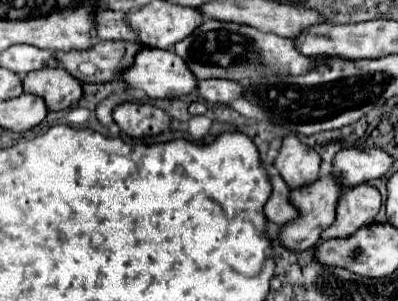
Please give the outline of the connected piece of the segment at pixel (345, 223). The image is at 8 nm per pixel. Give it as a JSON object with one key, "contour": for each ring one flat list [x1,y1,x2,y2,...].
{"contour":[[361,183,351,189,345,189,345,193,339,197,337,203,335,223,321,233,321,239,349,237,359,227,375,223,379,207,381,207,381,195,373,185]]}

